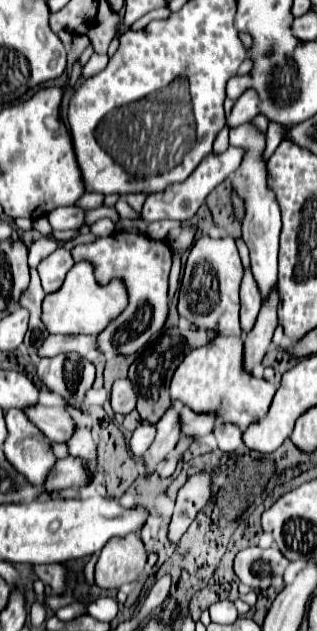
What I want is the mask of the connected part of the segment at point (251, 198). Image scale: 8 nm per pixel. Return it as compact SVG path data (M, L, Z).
M247 122L245 126L229 130L229 144L247 150L247 156L243 158L243 166L239 166L239 170L235 172L233 184L239 192L239 196L243 196L245 204L247 204L247 212L245 212L245 220L243 220L243 240L251 252L253 278L259 286L261 298L267 300L269 294L277 286L277 250L279 250L281 216L279 216L279 206L275 204L275 196L271 196L271 190L267 188L267 170L265 170L265 162L261 158L263 148L265 148L265 136Z

